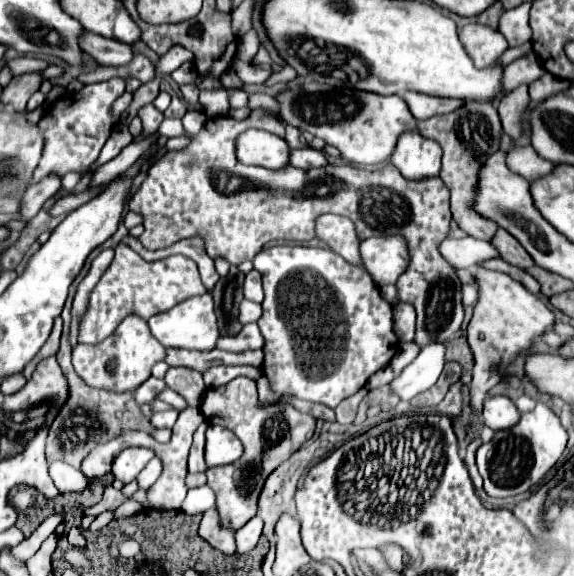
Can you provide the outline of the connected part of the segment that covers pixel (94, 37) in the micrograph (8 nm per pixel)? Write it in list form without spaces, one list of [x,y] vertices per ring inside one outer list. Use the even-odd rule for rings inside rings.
[[[83,30],[79,38],[79,48],[85,50],[91,58],[95,58],[103,66],[121,66],[133,60],[133,52],[129,44],[103,38],[89,30]]]

